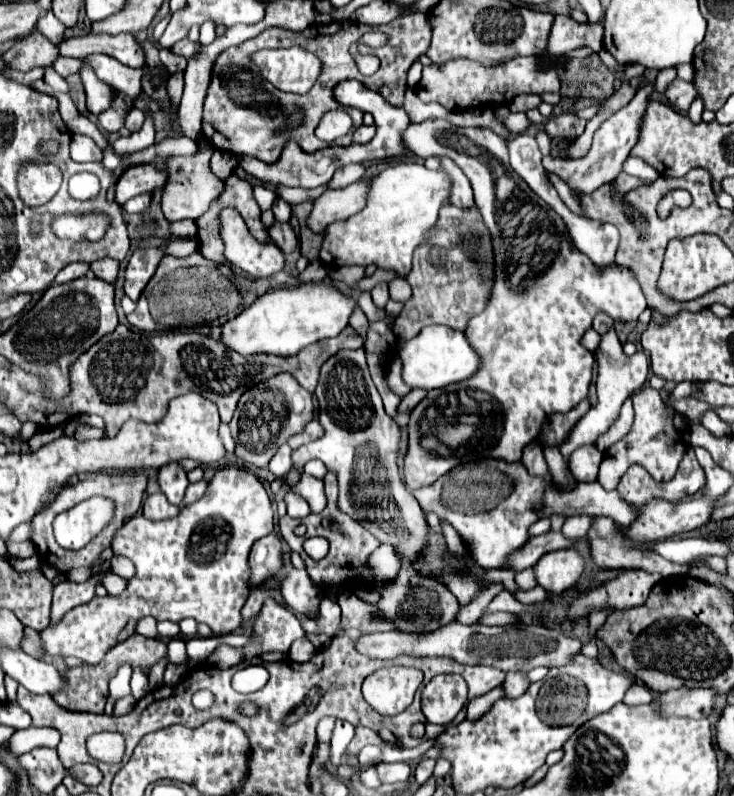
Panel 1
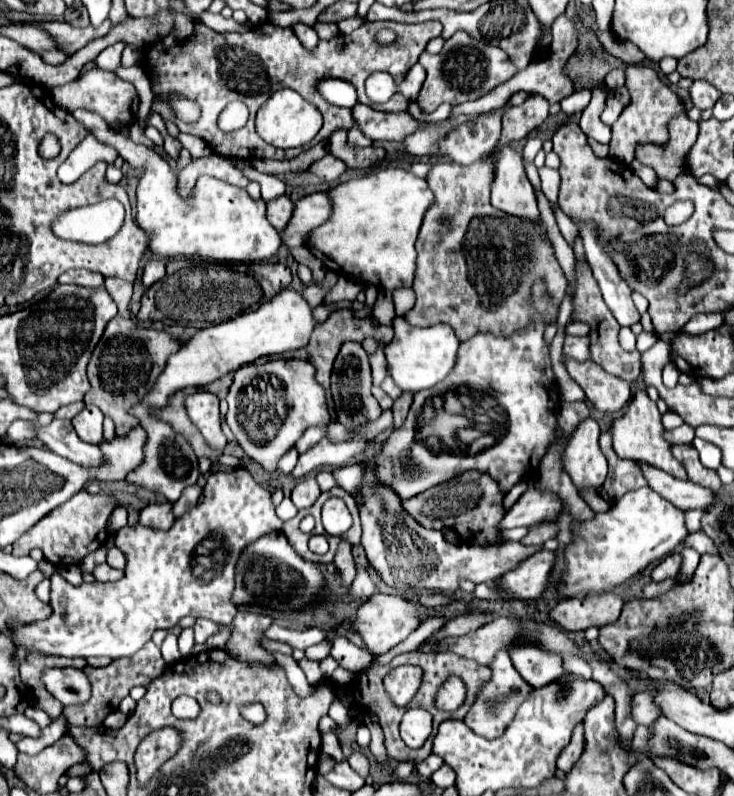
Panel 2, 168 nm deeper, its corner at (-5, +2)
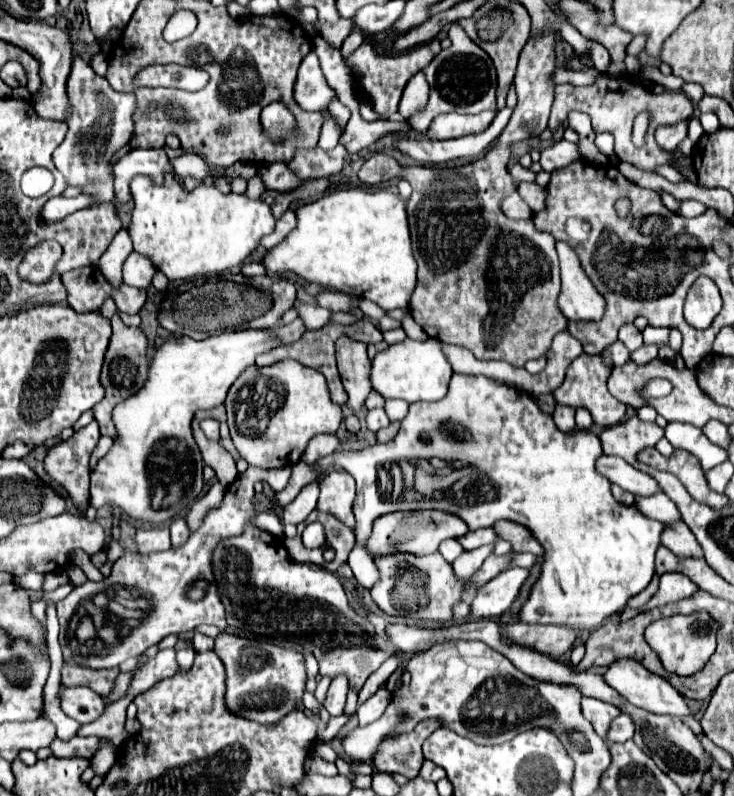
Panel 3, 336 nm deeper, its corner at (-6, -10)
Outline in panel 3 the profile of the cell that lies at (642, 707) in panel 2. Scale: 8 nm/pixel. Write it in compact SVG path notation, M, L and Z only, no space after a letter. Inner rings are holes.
M620 713L616 719L612 719L610 727L608 727L608 735L606 735L606 743L614 745L614 743L624 743L628 739L632 739L634 735L634 727L632 727L632 719L626 713Z

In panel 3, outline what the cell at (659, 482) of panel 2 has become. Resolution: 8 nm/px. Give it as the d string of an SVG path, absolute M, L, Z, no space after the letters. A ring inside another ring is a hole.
M600 455L596 459L596 471L604 475L610 483L616 483L630 493L652 495L660 491L660 487L656 487L656 481L652 477L644 475L642 471L636 471L634 467L628 467L628 463L624 463L624 459L620 457Z

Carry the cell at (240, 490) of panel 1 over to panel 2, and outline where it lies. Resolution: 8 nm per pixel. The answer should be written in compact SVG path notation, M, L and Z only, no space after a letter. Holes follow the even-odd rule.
M245 469L211 473L197 505L179 517L169 531L135 523L115 533L115 545L127 557L123 581L73 587L59 573L53 573L51 617L37 625L7 623L15 645L15 665L21 665L29 653L85 659L127 657L137 653L155 629L171 629L185 615L231 625L237 613L237 605L233 603L237 561L247 545L271 531L279 531L281 525L283 521L275 513L271 491L259 485ZM207 537L215 537L215 561L211 563L215 575L197 575L193 553Z

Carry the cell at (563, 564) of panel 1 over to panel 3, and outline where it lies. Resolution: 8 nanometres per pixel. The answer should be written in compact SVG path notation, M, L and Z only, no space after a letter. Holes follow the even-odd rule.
M508 569L496 575L492 581L482 585L474 599L470 601L470 613L476 619L494 619L500 617L506 609L510 609L512 601L518 595L518 589L528 577L528 569Z

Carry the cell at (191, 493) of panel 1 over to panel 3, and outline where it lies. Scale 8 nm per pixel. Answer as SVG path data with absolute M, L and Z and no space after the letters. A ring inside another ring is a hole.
M178 517L172 521L170 525L170 537L172 537L172 547L180 547L186 543L190 531L188 531L188 525L184 521L184 517Z

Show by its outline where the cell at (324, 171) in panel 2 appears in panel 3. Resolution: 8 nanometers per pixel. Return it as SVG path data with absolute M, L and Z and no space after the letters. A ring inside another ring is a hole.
M262 163L258 165L258 177L268 191L286 191L300 183L300 179L286 167L286 163Z

